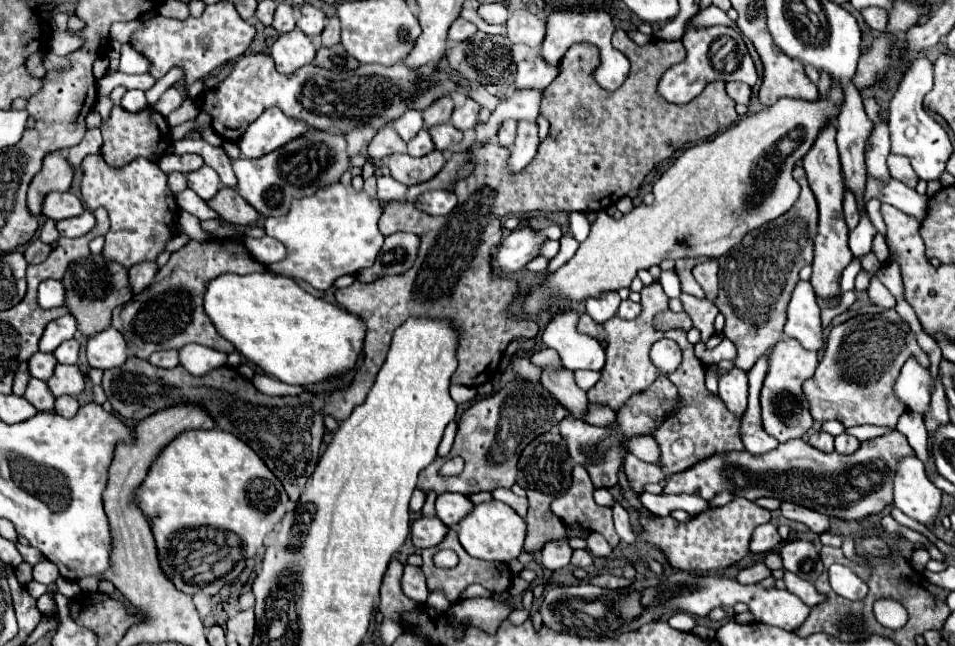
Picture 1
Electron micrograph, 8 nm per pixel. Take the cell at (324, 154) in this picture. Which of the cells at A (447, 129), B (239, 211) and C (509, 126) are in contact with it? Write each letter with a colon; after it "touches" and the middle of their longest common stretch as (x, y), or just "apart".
A: apart
B: touches (248, 202)
C: apart

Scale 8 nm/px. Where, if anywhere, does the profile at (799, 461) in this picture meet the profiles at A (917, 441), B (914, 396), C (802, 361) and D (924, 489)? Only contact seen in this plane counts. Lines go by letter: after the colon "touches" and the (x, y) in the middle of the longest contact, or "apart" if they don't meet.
A: touches (906, 440)
B: apart
C: touches (790, 440)
D: touches (896, 473)

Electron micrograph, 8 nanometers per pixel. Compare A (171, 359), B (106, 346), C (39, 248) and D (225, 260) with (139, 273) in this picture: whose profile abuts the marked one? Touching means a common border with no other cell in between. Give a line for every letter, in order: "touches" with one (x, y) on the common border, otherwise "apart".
A: apart
B: apart
C: apart
D: touches (149, 284)

